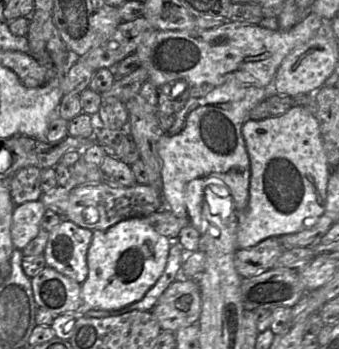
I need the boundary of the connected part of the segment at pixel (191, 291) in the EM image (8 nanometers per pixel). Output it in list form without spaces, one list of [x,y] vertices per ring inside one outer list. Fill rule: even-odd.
[[[175,280],[162,293],[151,313],[162,331],[173,332],[198,324],[201,315],[201,293],[197,280]]]

